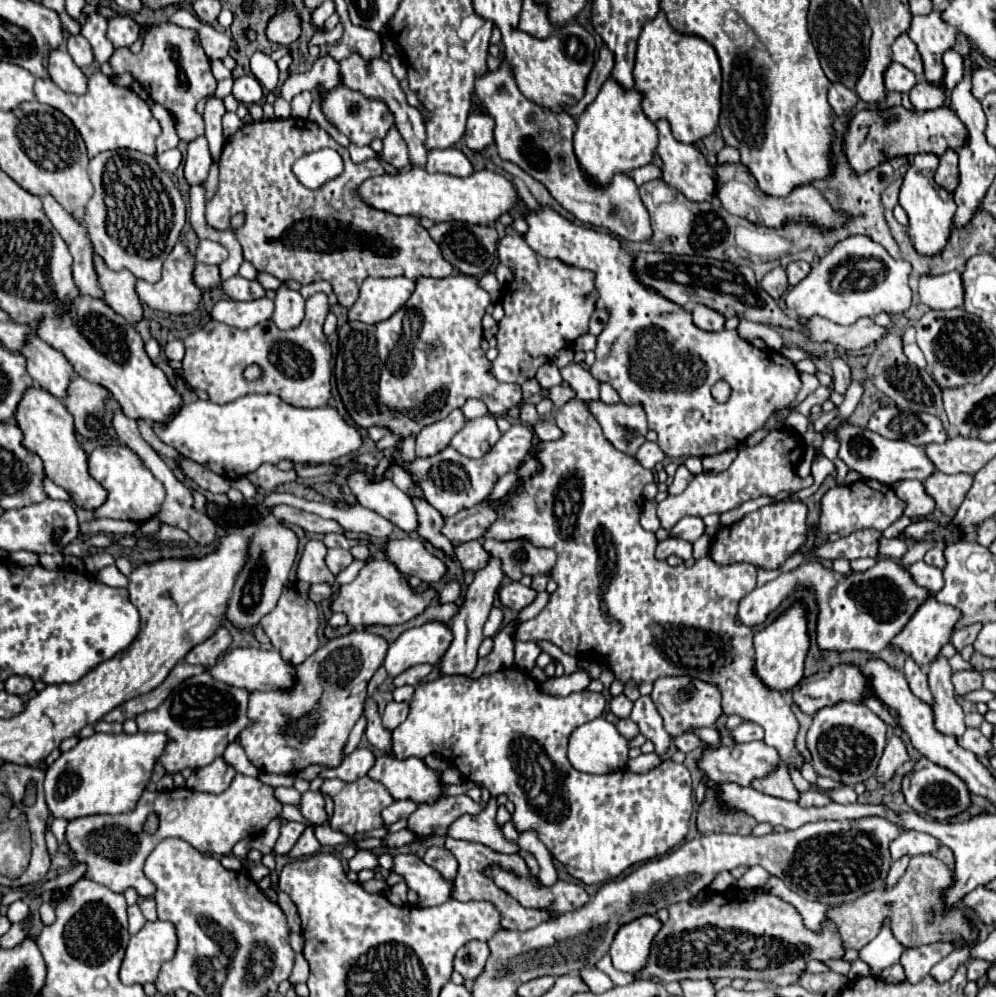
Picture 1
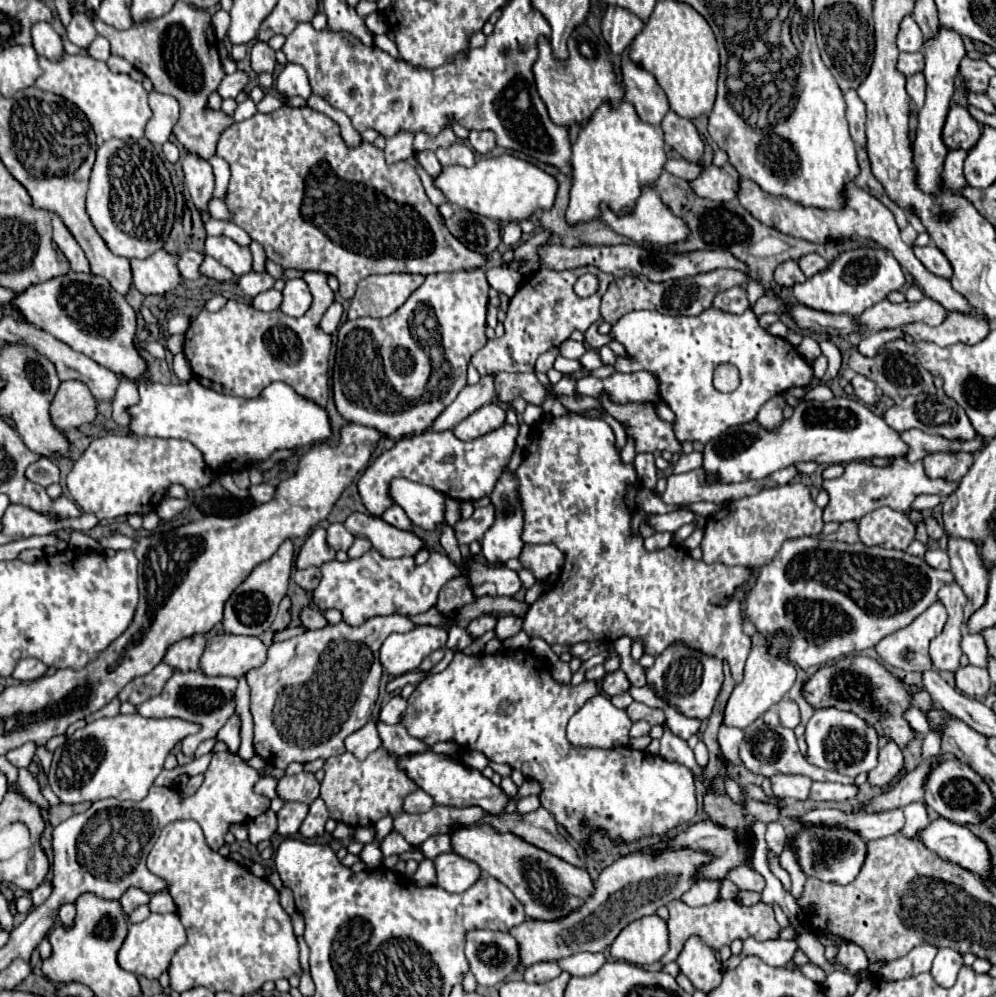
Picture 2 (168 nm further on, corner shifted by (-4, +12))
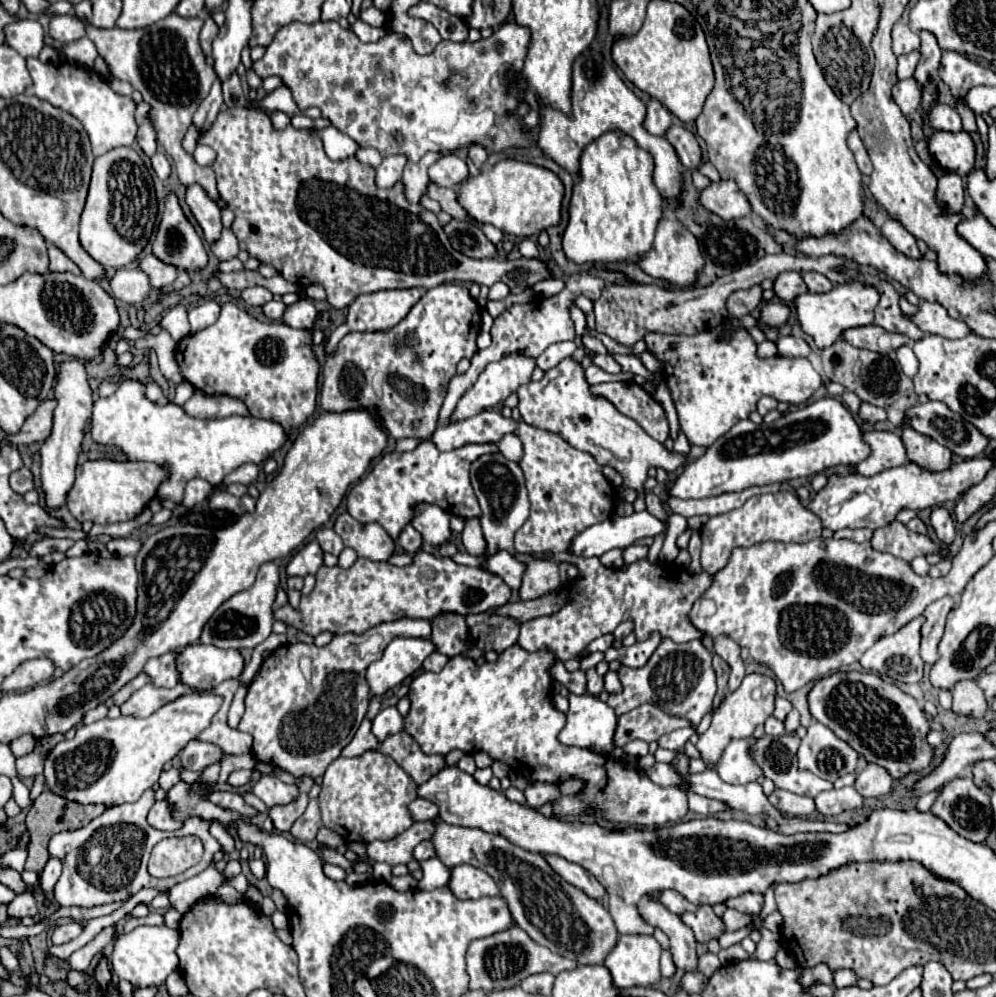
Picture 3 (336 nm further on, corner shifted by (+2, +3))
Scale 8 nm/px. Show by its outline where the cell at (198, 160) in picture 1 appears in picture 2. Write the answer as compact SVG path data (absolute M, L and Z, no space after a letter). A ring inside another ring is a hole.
M188 154L188 158L182 162L184 168L184 182L192 196L192 202L198 210L204 210L208 206L208 200L214 192L214 172L208 160L202 160L196 154Z

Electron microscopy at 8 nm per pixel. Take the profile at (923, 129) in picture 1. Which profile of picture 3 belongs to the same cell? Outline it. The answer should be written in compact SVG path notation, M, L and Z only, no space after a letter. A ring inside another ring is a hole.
M966 131L932 133L928 141L928 151L942 169L954 171L962 179L966 179L966 175L974 169L976 149L972 137Z

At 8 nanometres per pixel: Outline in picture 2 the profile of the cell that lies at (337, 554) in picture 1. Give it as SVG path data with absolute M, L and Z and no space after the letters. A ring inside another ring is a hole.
M330 524L330 528L328 528L328 544L334 550L348 552L352 542L354 542L354 536L342 524Z

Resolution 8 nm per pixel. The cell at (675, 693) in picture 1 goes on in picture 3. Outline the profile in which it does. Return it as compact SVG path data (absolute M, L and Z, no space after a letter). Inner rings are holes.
M662 639L652 657L644 667L632 669L626 665L618 667L618 677L622 683L620 693L610 693L608 705L622 715L644 703L654 703L668 715L684 717L694 725L712 709L716 695L716 673L712 669L712 653L700 639L688 643L674 643L672 639Z

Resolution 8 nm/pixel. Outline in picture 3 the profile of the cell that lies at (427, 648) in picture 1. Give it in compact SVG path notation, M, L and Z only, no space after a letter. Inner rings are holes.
M394 639L384 655L366 669L366 681L372 695L384 695L388 689L412 677L422 661L436 651L430 639Z

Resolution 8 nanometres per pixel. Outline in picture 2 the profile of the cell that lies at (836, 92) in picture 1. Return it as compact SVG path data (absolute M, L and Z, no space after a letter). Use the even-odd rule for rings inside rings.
M856 90L844 92L846 100L846 118L850 124L850 134L856 146L866 146L866 108Z

